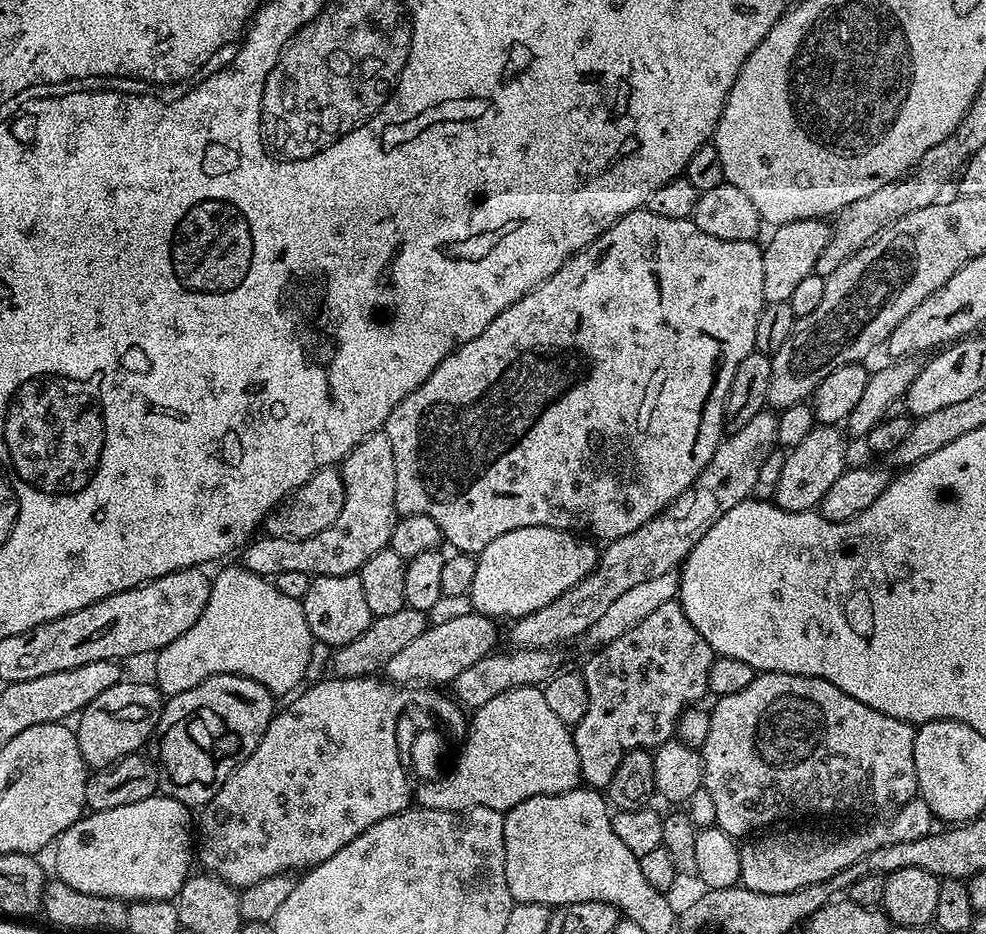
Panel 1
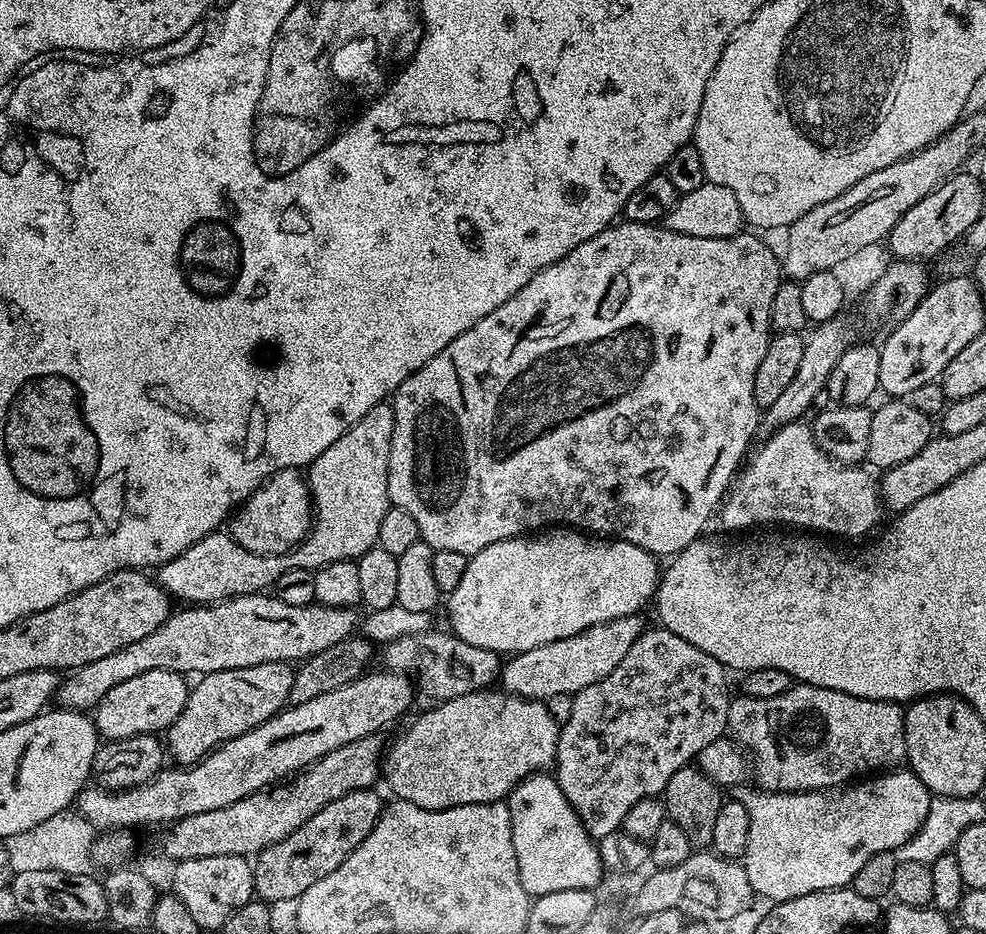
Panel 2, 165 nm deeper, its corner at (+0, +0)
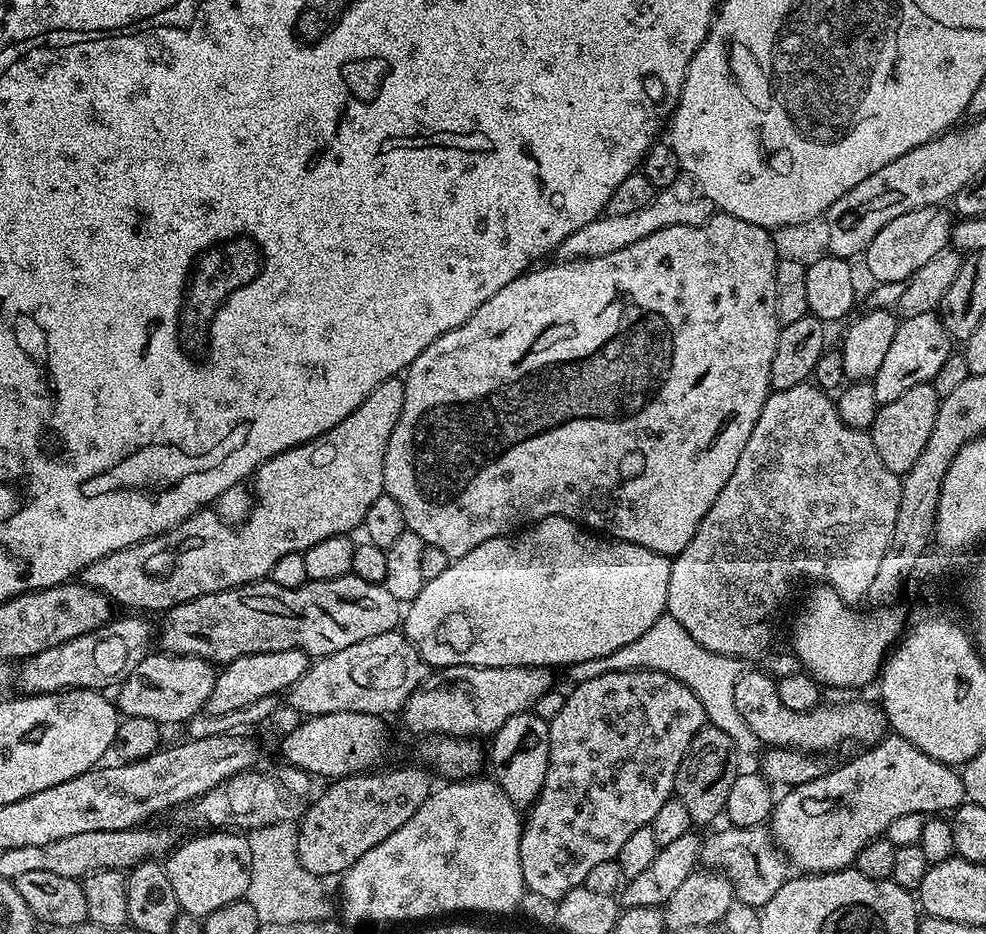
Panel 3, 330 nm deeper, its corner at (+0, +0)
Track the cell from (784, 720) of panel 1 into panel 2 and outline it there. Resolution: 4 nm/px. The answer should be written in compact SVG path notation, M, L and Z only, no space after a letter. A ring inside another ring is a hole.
M799 682L793 683L786 694L778 694L778 698L750 698L743 694L737 697L728 706L728 732L741 749L750 753L754 761L754 780L756 776L760 783L757 785L765 792L817 792L819 788L839 788L865 774L896 770L905 763L904 708L891 700L867 700L854 694L842 694L842 690Z

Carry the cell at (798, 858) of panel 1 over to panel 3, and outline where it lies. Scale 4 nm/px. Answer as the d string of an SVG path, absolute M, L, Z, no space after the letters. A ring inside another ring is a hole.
M889 734L877 744L857 751L853 760L841 768L825 771L816 780L788 788L785 796L775 801L770 817L770 831L777 848L784 853L789 865L804 874L839 872L855 861L857 854L871 840L885 835L896 818L906 814L948 814L965 803L964 777L951 764L943 764L918 750L906 738Z

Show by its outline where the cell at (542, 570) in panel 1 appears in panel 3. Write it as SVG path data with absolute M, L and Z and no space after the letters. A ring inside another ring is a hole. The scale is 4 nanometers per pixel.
M548 516L513 535L490 538L490 542L482 542L482 546L474 546L470 554L455 557L448 563L446 571L438 574L438 578L424 581L418 598L414 598L407 605L406 615L402 620L402 631L404 637L414 645L420 657L432 670L450 666L482 666L483 668L526 666L564 670L578 662L614 654L614 650L622 650L622 646L634 642L634 638L642 638L642 634L646 634L646 630L650 630L650 626L654 626L654 622L658 622L658 618L665 615L671 573L672 560L654 550L646 550L642 546L628 544L624 540L613 540L600 534L593 534L577 524L575 520L567 520L561 516Z

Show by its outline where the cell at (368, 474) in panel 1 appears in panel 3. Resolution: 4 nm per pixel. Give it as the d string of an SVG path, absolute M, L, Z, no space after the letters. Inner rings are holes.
M393 378L382 382L370 390L366 402L342 418L338 426L323 432L317 440L299 444L267 460L254 473L254 503L244 523L235 526L225 524L215 510L201 510L183 520L177 528L163 532L160 536L151 536L140 544L108 554L106 558L98 558L98 562L84 568L83 583L98 589L113 605L125 604L128 610L164 614L187 600L255 584L258 580L271 577L274 562L278 562L278 558L286 558L286 554L295 552L304 553L312 546L318 546L318 542L326 542L326 538L352 534L355 528L357 531L363 525L366 510L370 510L374 498L384 492L384 455L390 434L394 434L394 426L398 426L403 401L403 379Z

